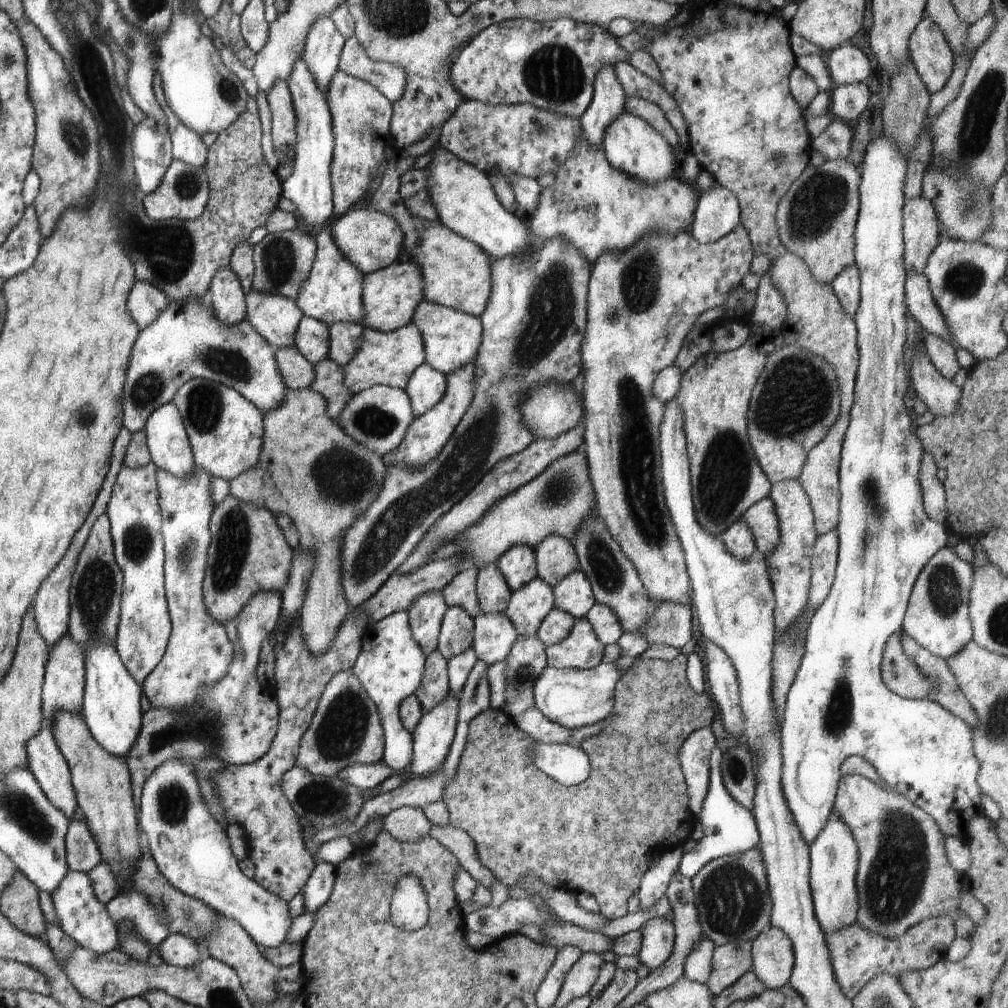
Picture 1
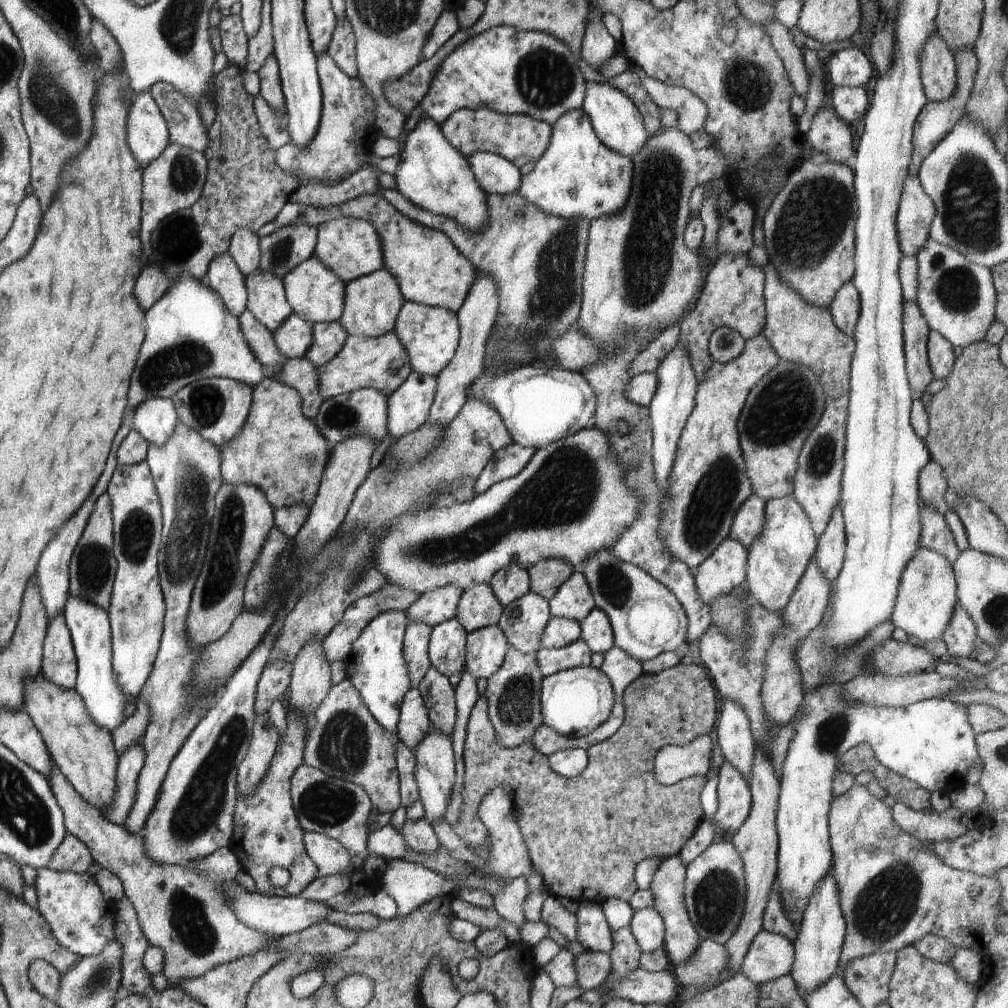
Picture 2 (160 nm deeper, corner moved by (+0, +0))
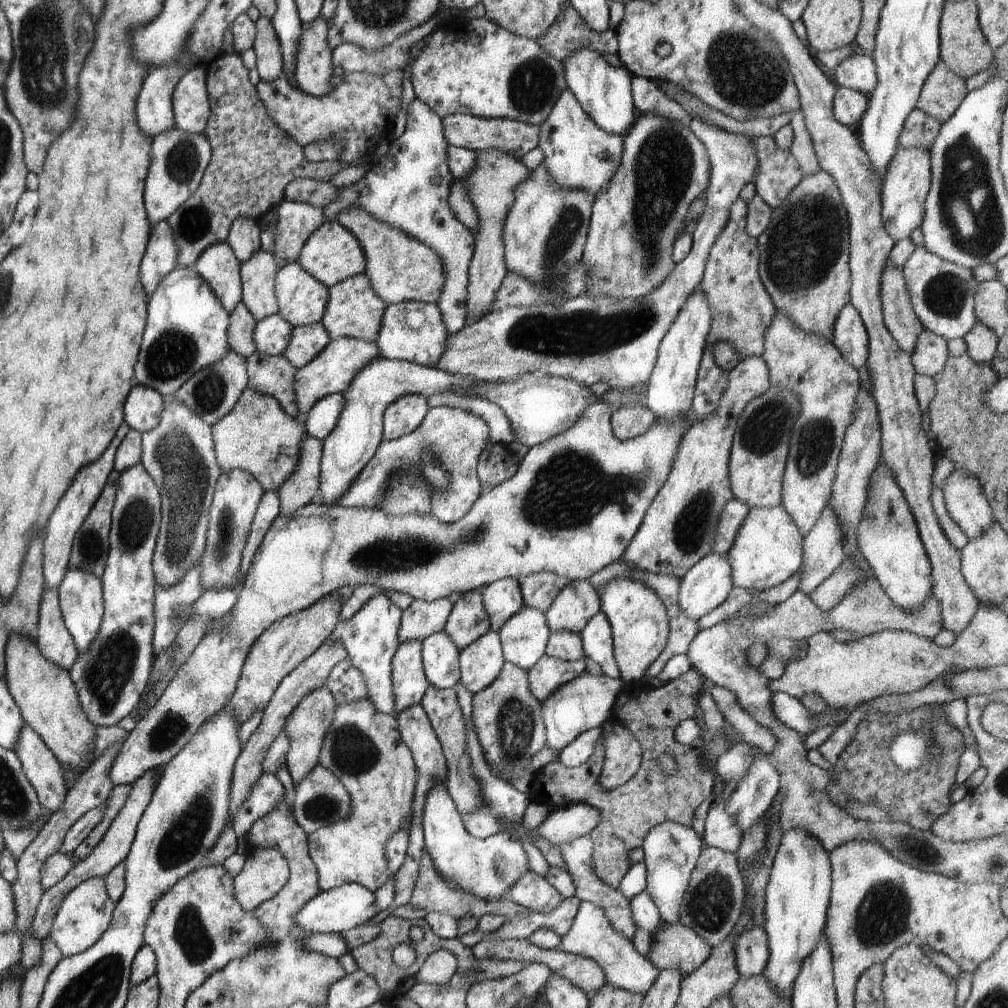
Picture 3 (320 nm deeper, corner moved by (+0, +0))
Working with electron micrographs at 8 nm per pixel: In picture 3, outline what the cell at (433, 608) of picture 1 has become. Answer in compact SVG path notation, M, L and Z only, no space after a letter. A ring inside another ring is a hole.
M406 641L397 648L396 654L393 656L391 662L391 691L395 700L394 712L396 718L403 710L414 705L420 705L425 692L429 689L429 682L423 669L421 652L422 643L420 641Z

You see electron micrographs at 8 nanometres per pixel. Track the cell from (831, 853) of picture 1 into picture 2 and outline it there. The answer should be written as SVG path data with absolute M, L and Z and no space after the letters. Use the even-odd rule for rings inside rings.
M833 866L819 886L818 892L810 899L805 915L801 920L801 927L792 940L794 944L795 960L788 974L795 982L798 994L803 1003L807 995L825 985L835 974L842 950L846 925L839 903L838 889L833 877Z

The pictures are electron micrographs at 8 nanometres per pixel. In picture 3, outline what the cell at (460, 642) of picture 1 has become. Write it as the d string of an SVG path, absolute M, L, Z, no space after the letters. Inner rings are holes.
M438 631L422 642L423 669L430 687L454 689L459 683L459 652L444 631Z

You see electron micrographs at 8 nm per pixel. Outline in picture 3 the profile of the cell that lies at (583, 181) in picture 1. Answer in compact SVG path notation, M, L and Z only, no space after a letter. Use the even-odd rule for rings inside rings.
M567 88L559 94L540 127L539 147L552 178L565 189L590 191L596 196L613 177L622 154L622 136L606 132L578 104Z

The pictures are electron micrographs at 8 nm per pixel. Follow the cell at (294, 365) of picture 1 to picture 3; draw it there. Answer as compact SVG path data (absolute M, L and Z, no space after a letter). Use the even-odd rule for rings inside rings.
M242 301L229 312L227 328L229 348L241 354L245 359L257 352L253 341L253 330L256 322L257 320L250 314Z

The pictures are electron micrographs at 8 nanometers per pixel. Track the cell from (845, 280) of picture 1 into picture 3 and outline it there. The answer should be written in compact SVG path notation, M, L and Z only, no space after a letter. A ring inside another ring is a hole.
M851 302L837 316L832 341L851 367L858 371L865 366L869 357L869 336L860 313Z

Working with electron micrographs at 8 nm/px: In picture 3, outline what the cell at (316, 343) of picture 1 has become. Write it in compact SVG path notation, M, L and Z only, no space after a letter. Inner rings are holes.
M280 315L260 319L253 330L253 341L258 353L280 356L288 346L293 326Z

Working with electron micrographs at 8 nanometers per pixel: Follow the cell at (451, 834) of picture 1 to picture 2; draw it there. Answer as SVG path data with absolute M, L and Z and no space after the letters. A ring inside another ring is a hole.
M516 877L493 896L497 913L518 930L527 921L522 912L522 904L529 891L527 880L524 877Z

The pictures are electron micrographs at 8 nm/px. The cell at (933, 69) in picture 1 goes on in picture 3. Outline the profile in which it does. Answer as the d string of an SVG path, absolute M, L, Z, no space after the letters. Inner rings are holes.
M938 59L922 87L916 108L943 125L956 112L968 91L965 81Z

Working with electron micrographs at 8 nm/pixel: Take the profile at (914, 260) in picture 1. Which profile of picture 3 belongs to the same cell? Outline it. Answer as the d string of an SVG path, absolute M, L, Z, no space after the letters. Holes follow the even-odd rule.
M904 147L896 151L886 167L881 182L881 217L886 232L896 241L908 238L916 227L920 227L925 211L925 200L931 187L931 154L926 147Z

